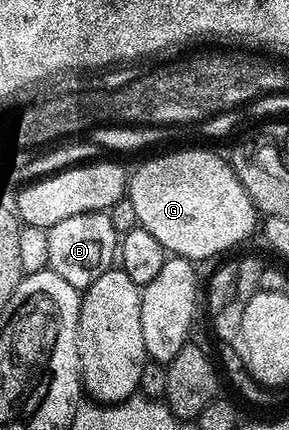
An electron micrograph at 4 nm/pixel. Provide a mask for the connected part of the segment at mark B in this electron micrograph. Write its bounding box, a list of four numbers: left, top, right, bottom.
[48,211,118,290]

